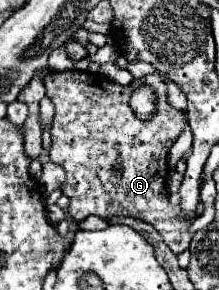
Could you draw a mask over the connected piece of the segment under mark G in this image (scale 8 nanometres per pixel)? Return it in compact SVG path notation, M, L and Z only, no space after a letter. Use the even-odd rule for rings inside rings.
M67 70L67 72L49 72L43 80L47 88L47 96L51 98L55 106L55 122L53 122L53 134L51 134L51 148L49 158L63 166L65 170L65 182L61 186L63 194L71 198L69 204L69 216L79 224L87 216L101 216L101 218L113 218L113 216L133 216L141 222L151 224L161 236L163 242L175 252L183 252L191 236L187 234L187 228L191 220L179 218L179 208L171 206L165 192L165 180L167 180L167 154L177 136L183 130L183 124L187 120L185 112L175 110L167 102L167 88L165 82L159 76L145 76L139 80L133 80L131 86L121 86L101 74L91 72L79 72L79 70ZM139 86L151 86L155 90L155 112L149 120L139 120L135 112L129 106L131 94Z

